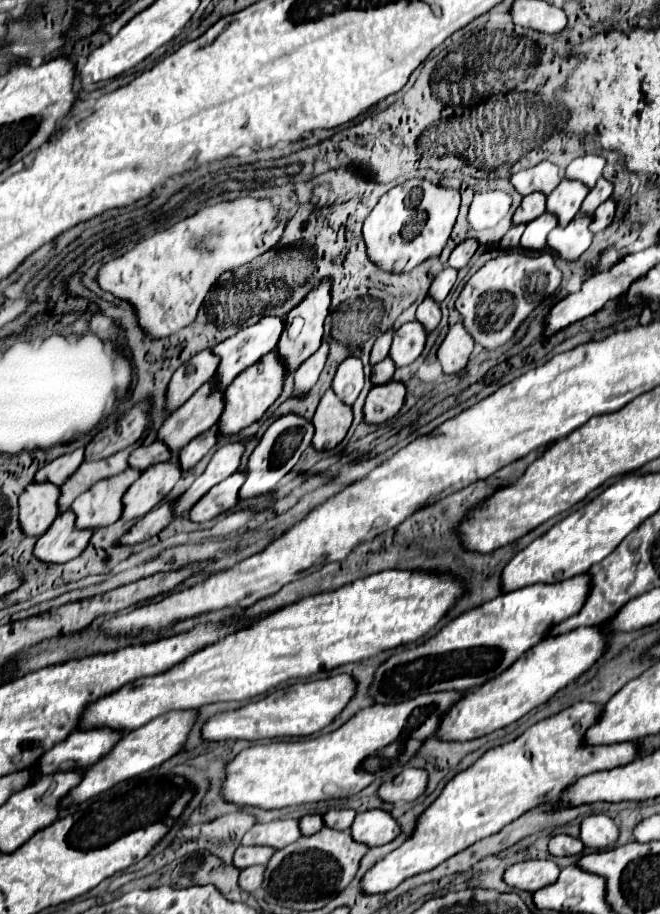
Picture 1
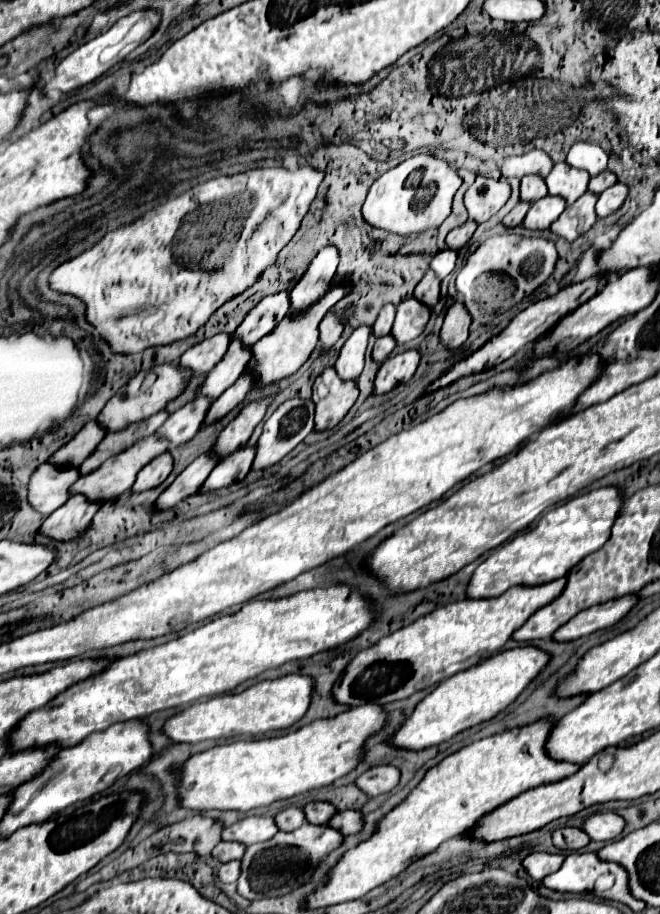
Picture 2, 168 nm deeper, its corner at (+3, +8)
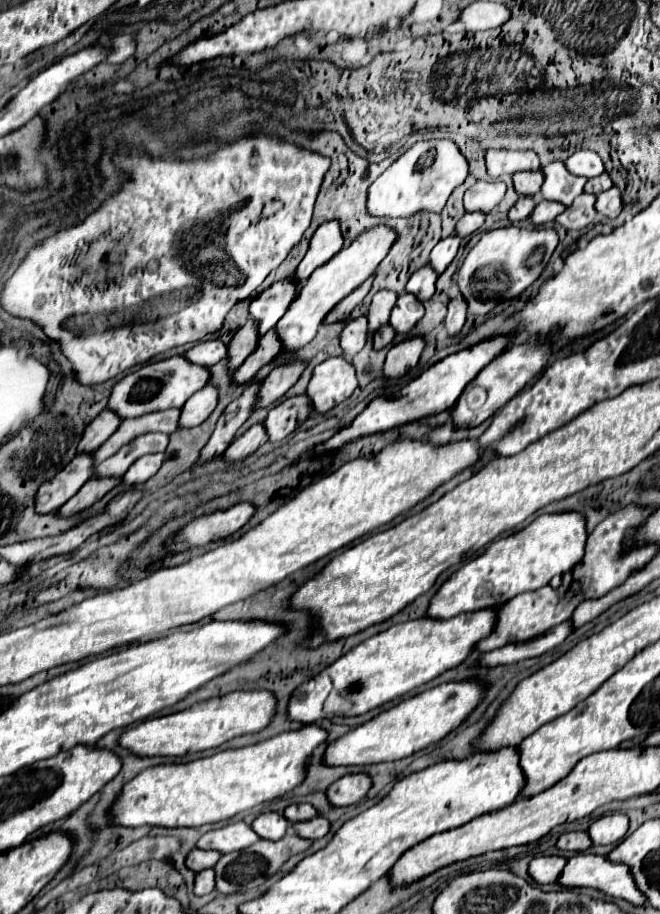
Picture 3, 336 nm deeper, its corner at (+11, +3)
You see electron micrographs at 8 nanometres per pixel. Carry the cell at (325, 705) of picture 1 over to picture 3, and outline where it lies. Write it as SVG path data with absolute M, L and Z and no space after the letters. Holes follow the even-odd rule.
M233 691L221 697L213 697L201 703L195 703L189 709L155 717L149 721L139 723L137 727L125 729L119 743L131 749L139 757L153 757L153 755L187 755L195 751L205 751L211 747L219 747L225 741L249 735L265 729L277 709L277 697L271 691Z

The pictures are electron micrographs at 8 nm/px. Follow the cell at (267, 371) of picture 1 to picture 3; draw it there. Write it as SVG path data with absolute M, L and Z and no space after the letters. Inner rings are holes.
M373 227L365 233L361 233L361 237L357 237L349 247L341 249L329 263L325 263L323 267L319 267L309 281L305 281L299 289L299 295L291 301L287 313L279 319L277 329L285 329L285 337L283 341L283 349L285 351L295 351L307 343L311 343L317 335L317 329L323 321L323 317L345 297L349 295L353 289L357 289L367 277L373 275L373 271L377 269L377 265L383 261L383 257L387 255L389 247L395 241L395 233L389 227Z

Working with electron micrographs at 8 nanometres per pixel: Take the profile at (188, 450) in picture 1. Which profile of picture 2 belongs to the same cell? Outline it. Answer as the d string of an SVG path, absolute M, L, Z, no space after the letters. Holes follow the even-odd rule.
M243 372L241 378L237 378L237 382L233 386L229 386L211 406L211 410L207 412L205 424L209 424L209 420L217 420L217 416L225 416L227 412L231 412L243 398L245 394L253 388L255 384L255 376L249 372Z

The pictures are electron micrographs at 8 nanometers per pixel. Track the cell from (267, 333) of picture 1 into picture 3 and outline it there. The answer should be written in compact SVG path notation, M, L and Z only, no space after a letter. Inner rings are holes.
M293 279L277 281L251 301L249 313L257 321L259 335L277 325L277 321L283 317L289 303L297 295L297 291L299 291L299 285Z

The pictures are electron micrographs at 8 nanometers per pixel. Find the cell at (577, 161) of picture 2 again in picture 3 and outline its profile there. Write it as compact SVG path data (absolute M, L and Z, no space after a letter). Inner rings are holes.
M575 151L567 161L565 167L569 167L569 173L573 175L581 175L581 177L597 177L601 175L603 169L603 161L595 151Z

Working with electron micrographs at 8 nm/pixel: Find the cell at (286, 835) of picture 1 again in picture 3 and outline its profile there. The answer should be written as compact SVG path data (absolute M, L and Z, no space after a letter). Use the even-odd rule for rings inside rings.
M237 821L237 823L229 823L221 829L209 831L205 833L197 847L201 849L215 849L221 853L229 853L229 851L237 851L237 849L245 849L253 843L257 843L261 837L257 833L253 833L251 825L247 825L245 821Z

